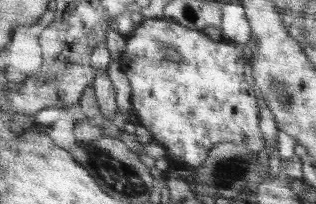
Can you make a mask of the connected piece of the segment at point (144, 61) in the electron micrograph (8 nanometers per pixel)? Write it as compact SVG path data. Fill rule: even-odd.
M163 18L143 20L136 25L126 42L125 52L117 61L130 82L132 108L137 123L151 132L153 141L165 146L167 157L196 168L201 166L211 147L217 143L243 144L249 152L264 150L265 139L259 130L259 104L251 86L245 82L243 45L226 39L215 42L202 31ZM164 48L178 51L181 54L179 62L165 58Z

